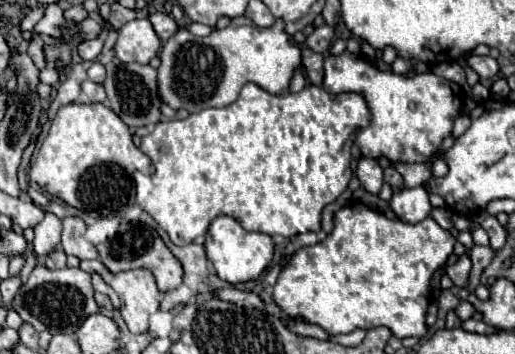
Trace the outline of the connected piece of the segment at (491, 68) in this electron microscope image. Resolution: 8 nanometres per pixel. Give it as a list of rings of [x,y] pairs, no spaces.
[[[471,55],[471,57],[467,59],[467,63],[469,63],[469,67],[471,67],[481,79],[489,79],[489,77],[493,77],[493,75],[499,73],[497,60],[489,57],[489,55],[485,55],[485,57],[481,57],[481,55]]]

